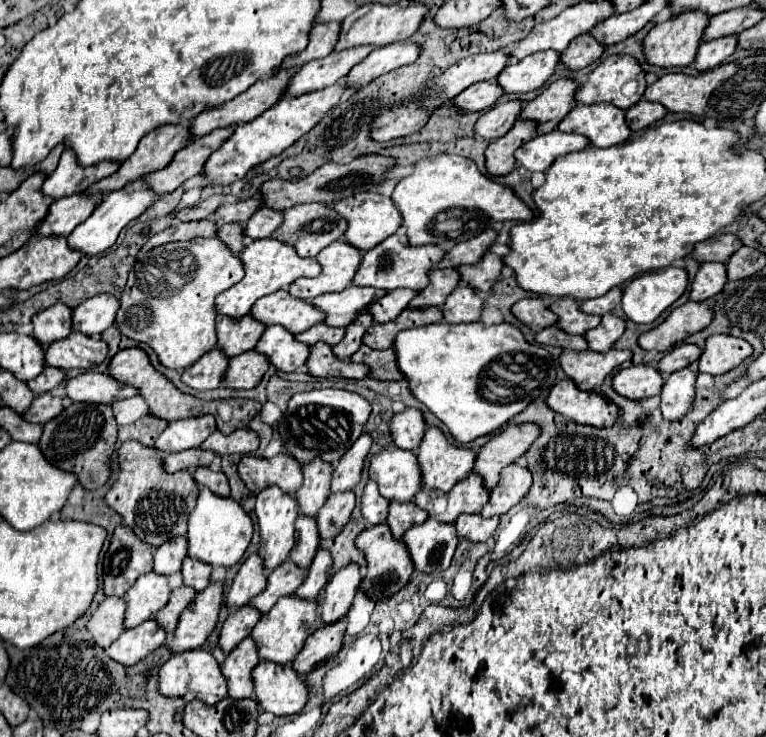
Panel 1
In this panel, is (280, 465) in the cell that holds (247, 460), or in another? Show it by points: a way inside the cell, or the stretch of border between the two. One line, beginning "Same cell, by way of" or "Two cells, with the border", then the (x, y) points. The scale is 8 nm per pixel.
Same cell, by way of (278, 467)

